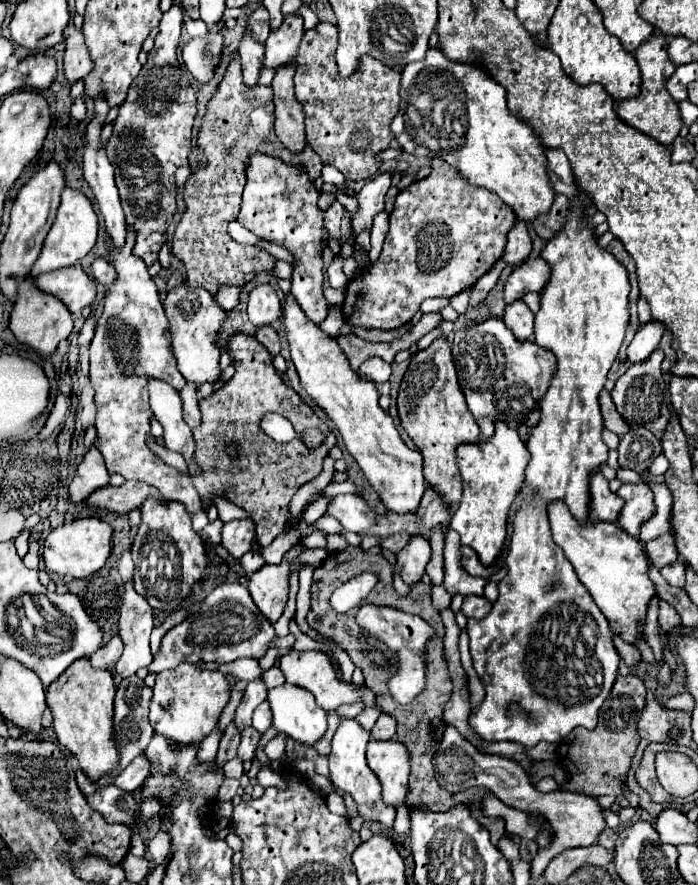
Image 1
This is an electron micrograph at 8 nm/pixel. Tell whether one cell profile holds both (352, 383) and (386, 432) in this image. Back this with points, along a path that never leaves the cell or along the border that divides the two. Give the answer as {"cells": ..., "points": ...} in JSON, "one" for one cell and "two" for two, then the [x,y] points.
{"cells":"one","points":[[366,427]]}

